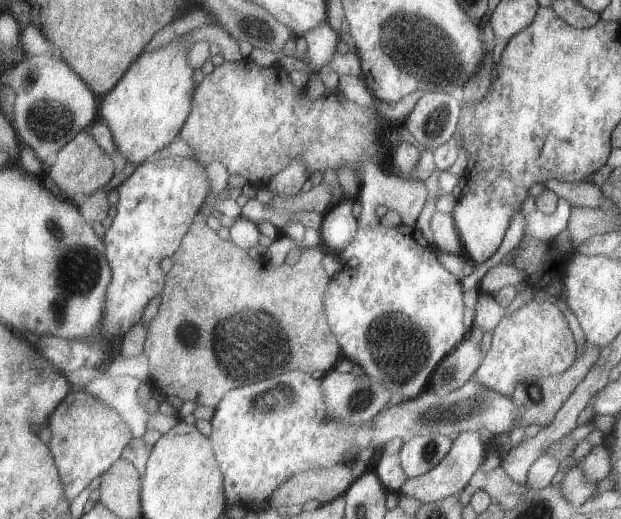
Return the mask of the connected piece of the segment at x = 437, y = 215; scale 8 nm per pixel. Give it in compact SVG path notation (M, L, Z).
M436 209L431 220L431 230L435 240L433 247L436 250L464 257L461 238L452 215Z

